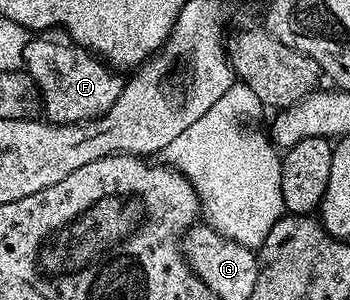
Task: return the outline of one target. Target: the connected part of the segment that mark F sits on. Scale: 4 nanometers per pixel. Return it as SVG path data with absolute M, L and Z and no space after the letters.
M47 35L36 37L39 37L36 41L28 40L23 52L25 72L34 79L43 96L45 117L50 124L77 125L80 121L92 121L117 103L125 81L106 61L66 40L50 41Z

